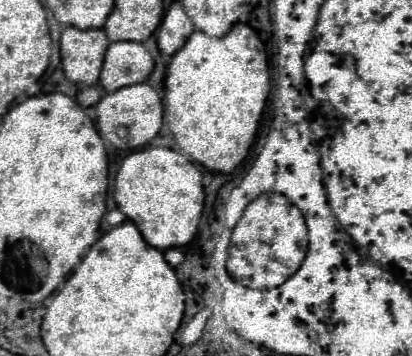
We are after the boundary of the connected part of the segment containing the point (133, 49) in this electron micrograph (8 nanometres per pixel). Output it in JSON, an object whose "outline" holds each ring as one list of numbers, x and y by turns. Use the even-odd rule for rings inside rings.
{"outline":[[114,41,108,45,102,65,102,85,108,91,146,81,154,59,140,41]]}

